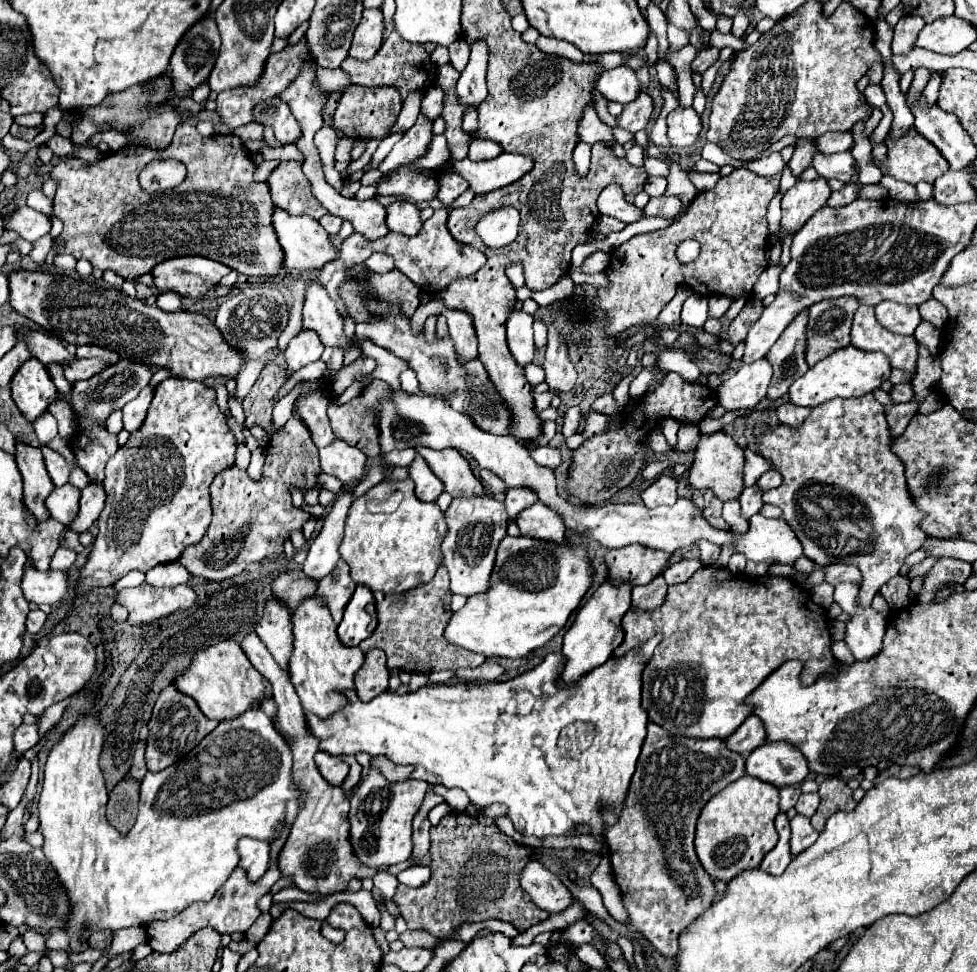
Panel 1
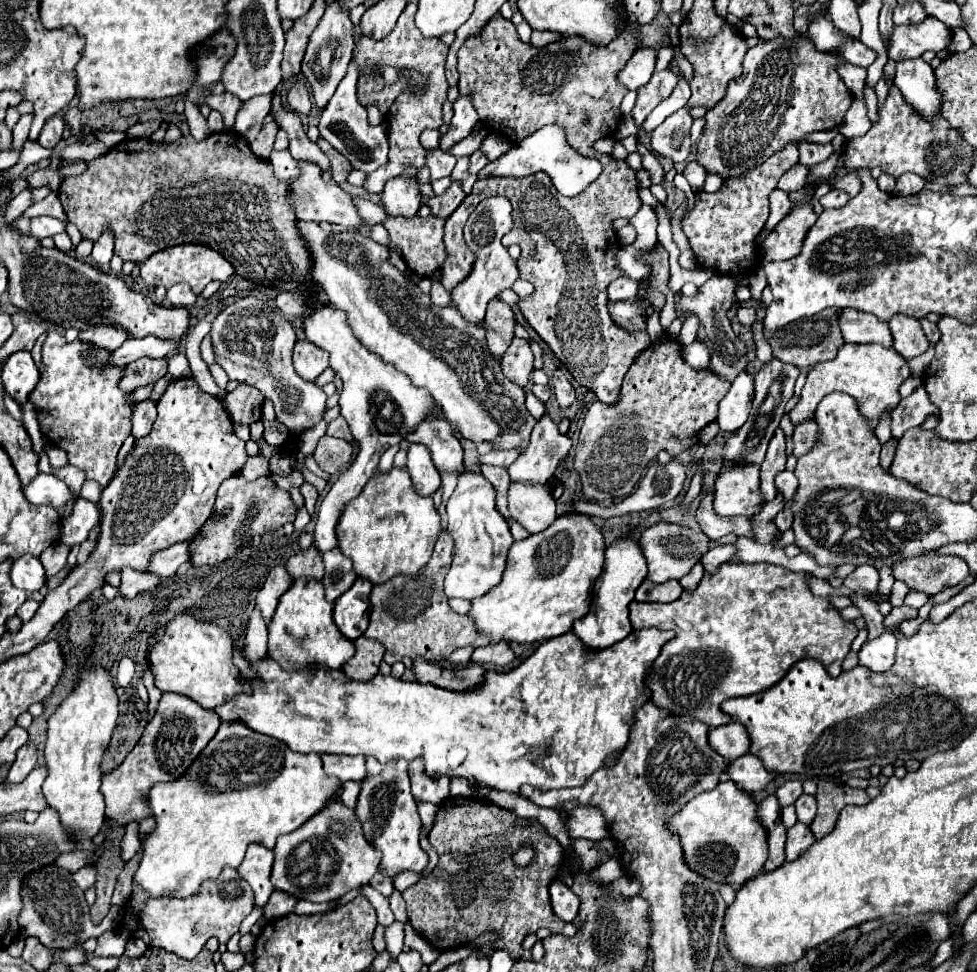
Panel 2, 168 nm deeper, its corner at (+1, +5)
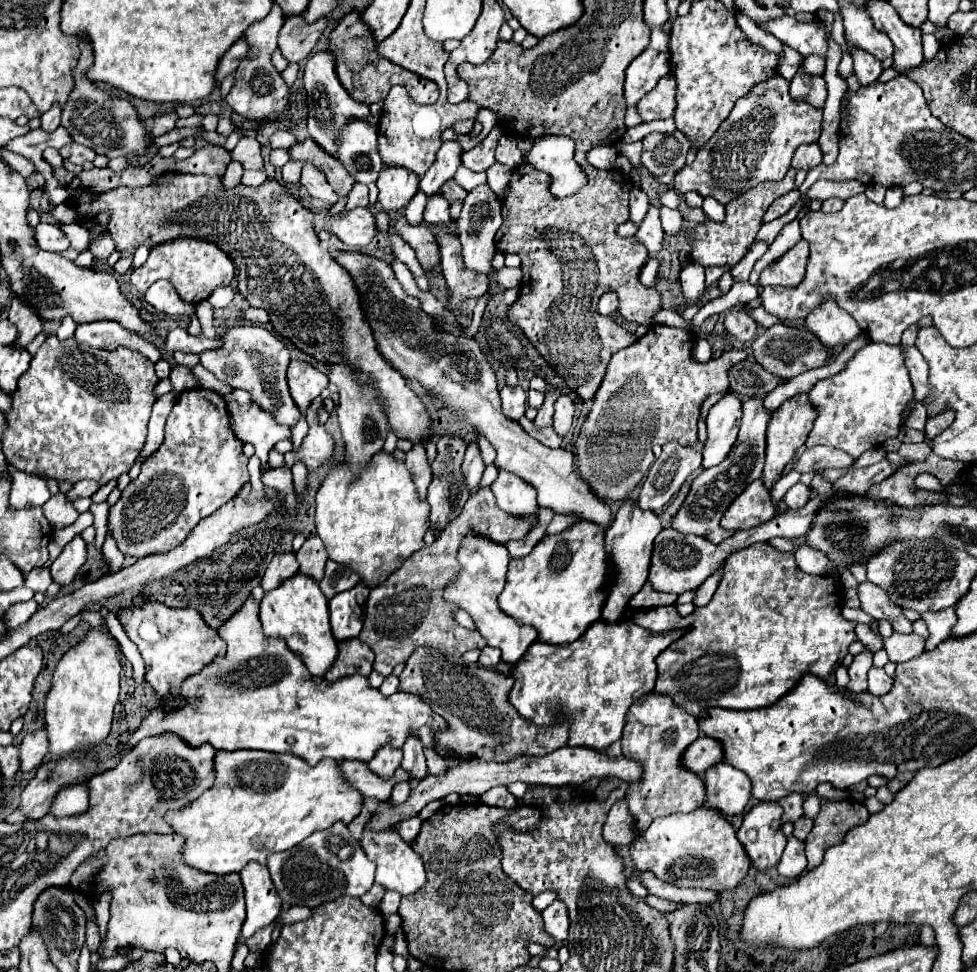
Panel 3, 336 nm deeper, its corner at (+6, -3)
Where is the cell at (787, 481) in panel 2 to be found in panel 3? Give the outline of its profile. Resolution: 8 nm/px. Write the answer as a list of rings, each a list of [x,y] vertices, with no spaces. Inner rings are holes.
[[[797,482],[793,488],[789,488],[789,492],[785,494],[785,502],[787,502],[787,506],[791,508],[791,510],[799,510],[799,508],[803,508],[807,502],[809,502],[809,496],[811,496],[811,490],[805,486],[805,484],[801,484],[801,482]]]

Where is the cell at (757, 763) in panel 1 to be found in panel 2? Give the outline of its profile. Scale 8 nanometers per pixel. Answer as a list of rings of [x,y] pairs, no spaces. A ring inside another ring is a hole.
[[[744,754],[744,756],[736,758],[728,766],[726,774],[730,780],[734,780],[746,792],[764,790],[776,778],[776,774],[770,774],[770,770],[766,770],[762,760],[754,758],[754,754]]]

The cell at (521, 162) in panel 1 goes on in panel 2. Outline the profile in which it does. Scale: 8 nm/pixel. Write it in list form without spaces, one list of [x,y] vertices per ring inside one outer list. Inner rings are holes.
[[[550,124],[550,126],[540,128],[538,132],[534,132],[532,136],[528,136],[520,144],[512,146],[512,150],[502,154],[496,162],[488,162],[478,172],[478,178],[490,178],[490,176],[496,176],[496,178],[522,178],[522,176],[530,176],[538,170],[544,170],[552,178],[552,182],[554,182],[554,186],[560,194],[574,198],[578,192],[586,190],[590,186],[590,182],[594,182],[598,178],[598,174],[602,172],[602,166],[596,158],[576,154],[568,146],[564,130],[560,126]]]

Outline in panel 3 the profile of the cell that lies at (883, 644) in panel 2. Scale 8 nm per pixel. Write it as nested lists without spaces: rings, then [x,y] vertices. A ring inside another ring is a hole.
[[[871,668],[869,670],[869,692],[873,696],[883,696],[891,688],[893,688],[893,678],[889,678],[883,668]]]

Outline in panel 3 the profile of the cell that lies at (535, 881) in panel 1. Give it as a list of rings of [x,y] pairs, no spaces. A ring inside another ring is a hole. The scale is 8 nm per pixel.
[[[555,900],[541,914],[545,920],[545,932],[551,934],[555,938],[555,942],[563,942],[567,938],[567,930],[569,930],[569,916],[567,916],[565,904],[561,900]]]

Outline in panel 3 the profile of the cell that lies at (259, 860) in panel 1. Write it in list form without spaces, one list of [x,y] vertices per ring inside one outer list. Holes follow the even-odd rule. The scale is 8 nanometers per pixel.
[[[251,862],[243,868],[241,880],[245,886],[247,920],[243,924],[243,938],[251,938],[263,926],[269,926],[281,912],[281,898],[273,890],[267,866]]]

